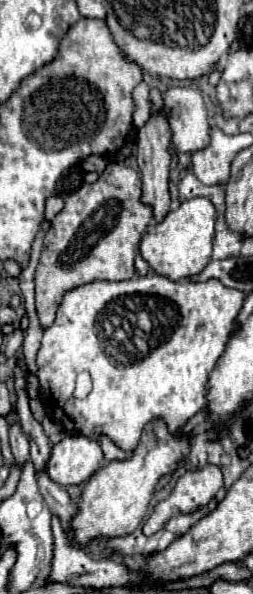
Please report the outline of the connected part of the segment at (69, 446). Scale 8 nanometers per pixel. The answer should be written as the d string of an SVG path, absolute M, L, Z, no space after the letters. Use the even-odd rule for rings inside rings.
M71 433L61 443L53 445L45 471L59 485L79 485L99 469L101 461L103 453L97 441L81 433Z

